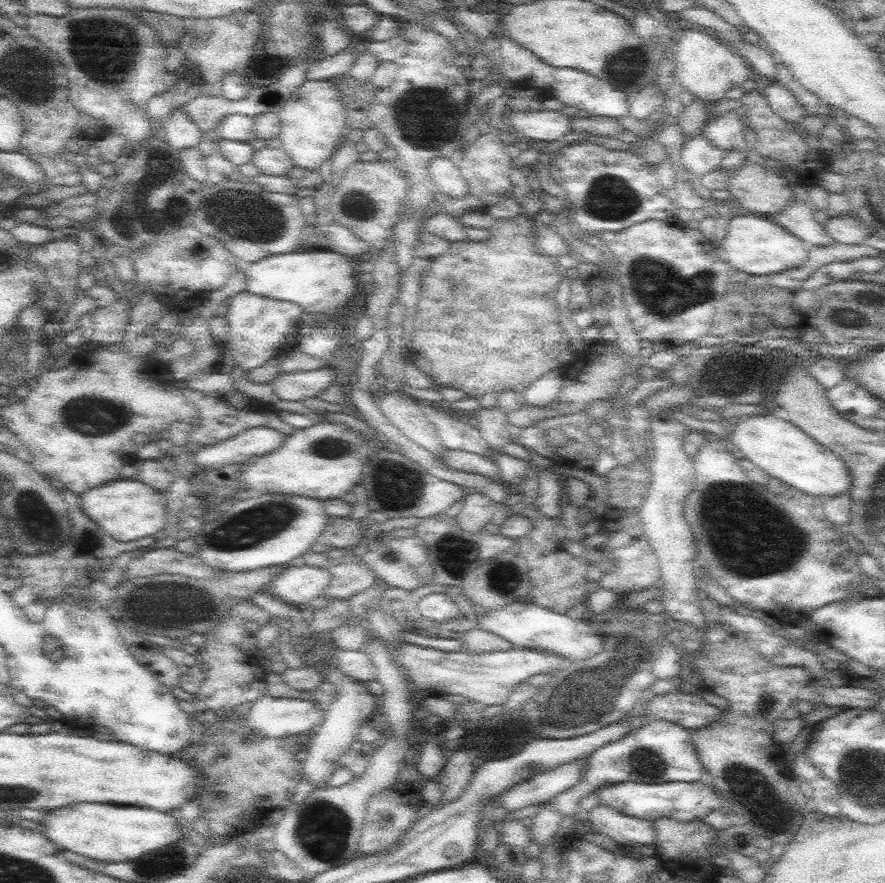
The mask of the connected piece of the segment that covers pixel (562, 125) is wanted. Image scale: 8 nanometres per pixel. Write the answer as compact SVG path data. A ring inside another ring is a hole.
M554 110L509 112L509 123L519 136L532 140L558 140L573 130L570 118Z

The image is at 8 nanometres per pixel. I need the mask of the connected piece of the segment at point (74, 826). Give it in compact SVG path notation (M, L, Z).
M71 804L53 811L48 811L40 822L42 834L48 840L64 850L94 858L100 862L128 862L148 852L164 848L192 832L185 833L171 812L160 812L155 808L132 808L132 806L116 806L116 804Z

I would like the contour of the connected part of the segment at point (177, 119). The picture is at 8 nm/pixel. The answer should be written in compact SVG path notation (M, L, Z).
M184 107L174 110L160 128L169 143L176 151L184 148L199 146L204 132L187 114Z

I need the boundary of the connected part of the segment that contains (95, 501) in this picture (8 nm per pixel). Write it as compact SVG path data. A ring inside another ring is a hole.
M139 479L114 480L92 488L81 496L82 508L90 516L90 522L98 524L105 532L120 542L130 542L153 536L165 529L168 523L168 498L165 493Z

